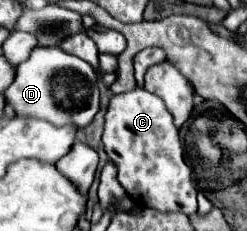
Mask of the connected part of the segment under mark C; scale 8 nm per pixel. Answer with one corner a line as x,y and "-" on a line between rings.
136,86
130,92
116,94
106,110
104,124
104,150
118,168
118,180
136,206
156,208
160,212
184,212
194,214
196,188
190,180
190,168
184,162
182,142
178,128
172,124
172,116
164,102
150,94
146,88

